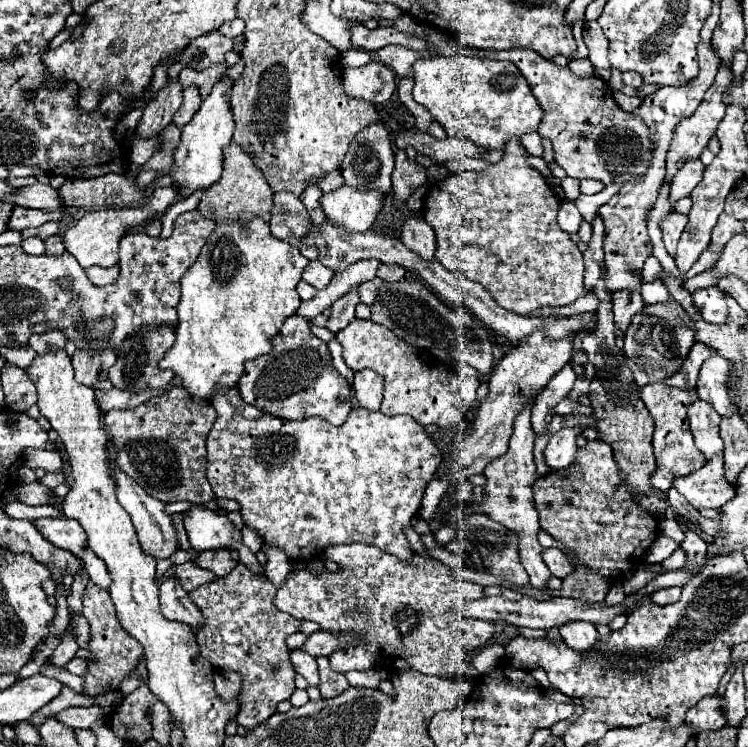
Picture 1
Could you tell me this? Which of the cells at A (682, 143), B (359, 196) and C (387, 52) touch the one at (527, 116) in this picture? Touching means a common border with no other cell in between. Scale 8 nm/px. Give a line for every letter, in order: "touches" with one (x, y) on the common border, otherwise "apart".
A: apart
B: apart
C: touches (419, 60)

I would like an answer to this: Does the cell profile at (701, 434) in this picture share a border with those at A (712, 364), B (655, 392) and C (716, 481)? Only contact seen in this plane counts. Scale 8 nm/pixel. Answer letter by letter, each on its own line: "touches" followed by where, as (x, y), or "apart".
A: touches (712, 406)
B: touches (691, 430)
C: touches (713, 456)

